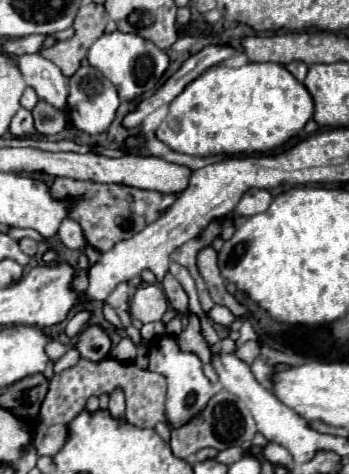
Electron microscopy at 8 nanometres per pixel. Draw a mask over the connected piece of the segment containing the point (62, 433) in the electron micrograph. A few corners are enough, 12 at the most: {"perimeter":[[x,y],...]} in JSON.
{"perimeter":[[67,426],[41,428],[39,456],[53,456],[67,438]]}

